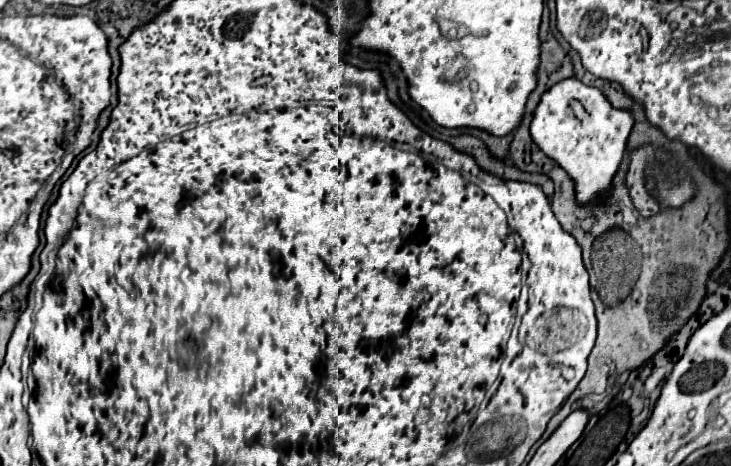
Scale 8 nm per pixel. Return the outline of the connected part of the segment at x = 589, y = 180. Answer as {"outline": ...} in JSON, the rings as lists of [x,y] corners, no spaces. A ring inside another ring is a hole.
{"outline":[[[576,77],[556,83],[550,91],[542,95],[536,107],[530,133],[536,145],[554,159],[574,181],[576,203],[596,205],[610,195],[612,179],[624,159],[628,135],[634,127],[634,115],[628,109],[614,109],[600,89],[584,85]],[[572,101],[578,101],[586,111],[584,119],[578,119]]]}

